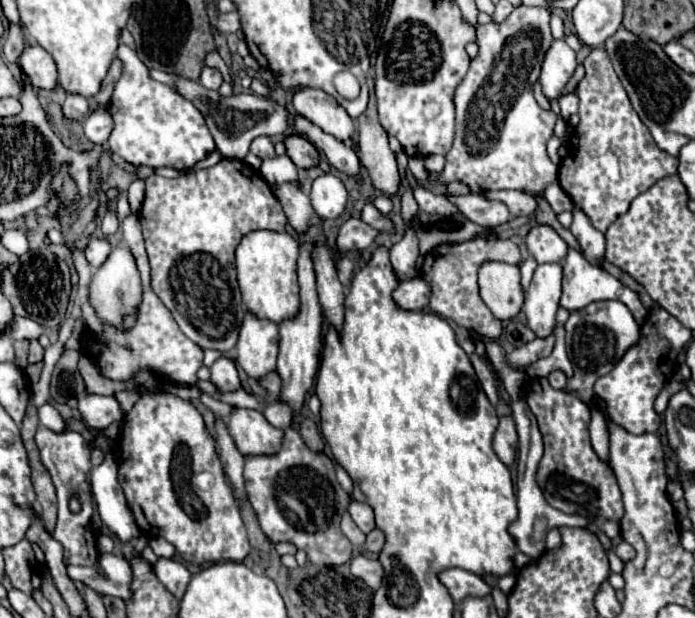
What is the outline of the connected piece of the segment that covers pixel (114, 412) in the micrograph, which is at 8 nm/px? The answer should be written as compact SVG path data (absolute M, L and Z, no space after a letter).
M86 395L78 401L80 415L88 427L104 429L114 421L120 421L124 417L124 411L116 397L106 395Z

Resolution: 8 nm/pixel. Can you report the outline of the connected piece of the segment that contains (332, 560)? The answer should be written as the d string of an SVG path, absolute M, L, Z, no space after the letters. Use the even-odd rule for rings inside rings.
M292 427L284 429L284 439L274 455L246 455L244 465L246 493L252 503L260 527L272 543L292 543L306 551L308 561L318 567L334 567L352 559L352 543L340 531L340 517L350 505L350 495L340 487L334 475L334 465L324 451L312 451ZM286 495L296 495L304 505L302 517L286 503Z

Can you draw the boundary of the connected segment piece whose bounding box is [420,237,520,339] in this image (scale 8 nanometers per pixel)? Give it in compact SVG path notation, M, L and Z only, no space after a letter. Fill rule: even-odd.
M474 237L472 241L464 241L456 245L440 245L424 257L420 277L432 289L430 303L428 303L432 313L444 319L450 319L460 327L476 331L482 337L498 339L502 333L502 323L490 313L490 309L480 299L478 283L476 283L476 271L482 265L482 261L488 261L488 259L518 265L520 249L512 239L484 239L484 237Z

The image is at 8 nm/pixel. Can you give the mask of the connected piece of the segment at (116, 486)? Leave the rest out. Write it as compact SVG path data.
M108 453L104 463L90 471L90 485L92 485L92 493L96 499L102 523L106 523L112 535L127 542L139 537L141 531L132 519L132 513L126 505L124 491L116 479L116 473L118 473L118 463L114 455Z

